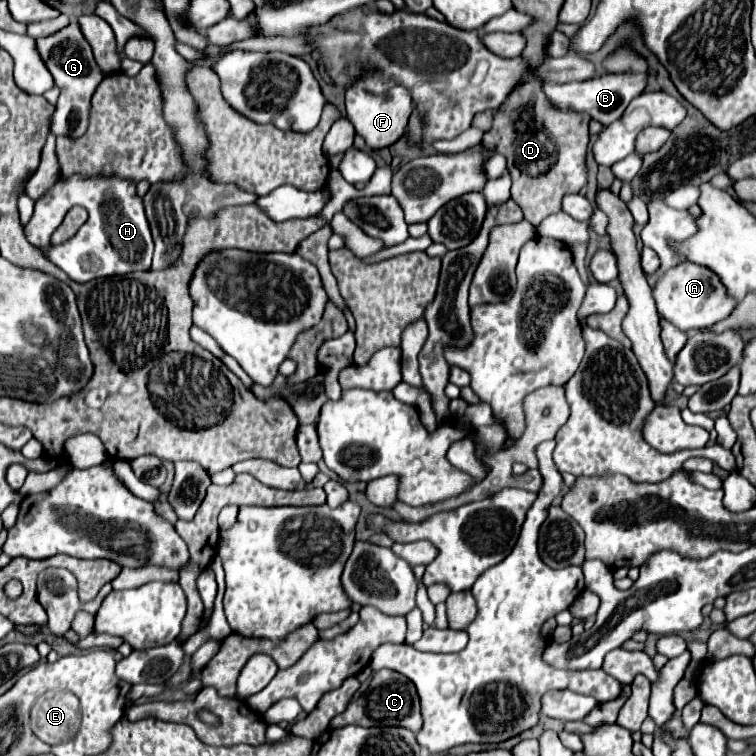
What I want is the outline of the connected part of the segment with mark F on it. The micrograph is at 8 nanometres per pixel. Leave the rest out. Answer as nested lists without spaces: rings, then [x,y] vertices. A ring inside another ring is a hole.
[[[360,86],[346,90],[348,120],[356,128],[356,134],[360,134],[364,138],[364,142],[370,150],[380,150],[380,148],[386,148],[386,146],[392,146],[394,142],[398,142],[402,138],[402,134],[406,132],[406,124],[412,114],[412,108],[414,108],[412,98],[410,98],[408,90],[404,90],[402,86],[394,86],[392,92],[386,94],[386,98],[372,96],[372,94],[364,92]]]

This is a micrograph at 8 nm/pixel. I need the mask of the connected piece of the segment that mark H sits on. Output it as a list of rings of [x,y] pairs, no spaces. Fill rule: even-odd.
[[[72,174],[58,178],[58,182],[34,204],[34,214],[24,226],[24,234],[30,244],[46,250],[48,258],[62,268],[72,280],[88,282],[94,278],[120,276],[136,270],[150,270],[154,242],[146,214],[142,210],[142,198],[136,194],[136,182],[118,176],[84,176]],[[72,206],[84,206],[88,210],[86,224],[74,238],[60,246],[50,246],[50,236],[62,224],[66,212]]]

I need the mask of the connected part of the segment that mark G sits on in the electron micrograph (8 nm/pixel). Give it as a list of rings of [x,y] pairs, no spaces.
[[[72,20],[66,28],[36,40],[38,52],[50,70],[54,84],[60,88],[60,98],[56,104],[54,120],[52,120],[52,132],[54,134],[64,134],[64,136],[74,136],[80,138],[80,134],[86,132],[88,126],[88,110],[90,110],[90,98],[98,84],[102,82],[102,72],[94,62],[92,48],[86,42],[80,26],[76,20]]]

